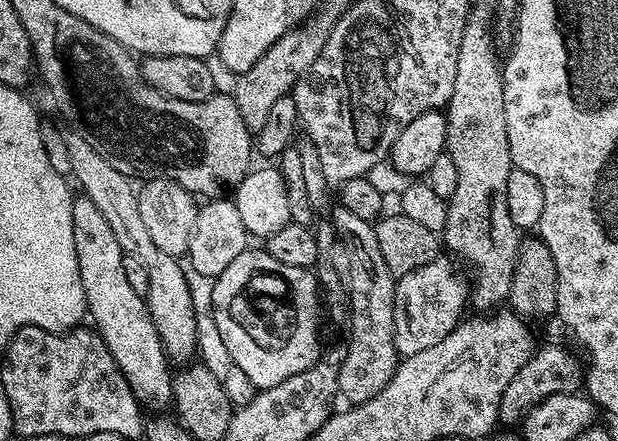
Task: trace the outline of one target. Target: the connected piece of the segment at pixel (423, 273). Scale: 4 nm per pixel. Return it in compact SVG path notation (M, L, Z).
M440 257L413 269L413 273L398 276L395 284L395 344L400 356L421 353L429 345L437 345L464 318L463 310L469 307L469 283L459 275L451 275L452 260Z

